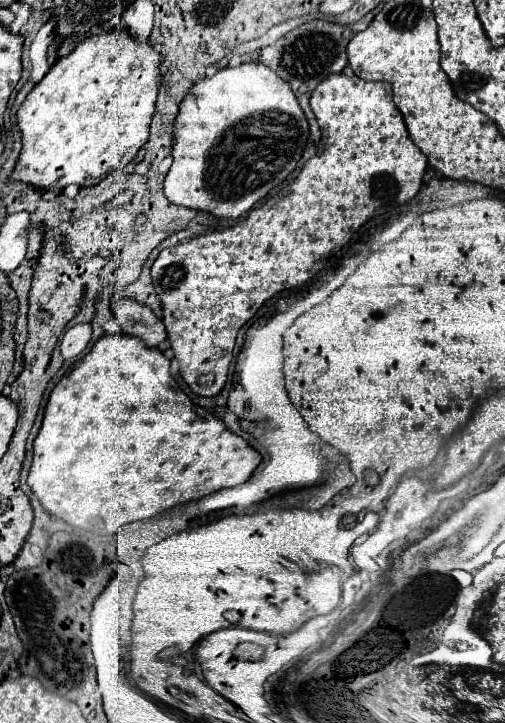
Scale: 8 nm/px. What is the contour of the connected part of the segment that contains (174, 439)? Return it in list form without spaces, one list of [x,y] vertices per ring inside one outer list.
[[[104,335],[94,343],[90,353],[86,353],[82,357],[80,365],[68,377],[60,379],[60,383],[50,393],[42,427],[38,431],[38,437],[34,439],[34,459],[32,459],[32,467],[30,467],[30,475],[28,475],[28,485],[30,485],[32,493],[38,497],[38,501],[50,515],[60,517],[62,521],[66,521],[70,527],[74,527],[78,531],[86,531],[86,533],[94,533],[94,535],[116,535],[118,529],[122,529],[128,523],[154,517],[174,505],[196,501],[196,499],[216,493],[220,489],[242,485],[252,477],[254,469],[262,461],[260,453],[254,451],[242,437],[234,435],[210,411],[198,409],[186,397],[186,393],[176,393],[176,389],[172,387],[172,377],[170,377],[168,369],[170,369],[170,361],[162,355],[162,351],[144,347],[144,343],[140,339],[134,339],[130,335]]]

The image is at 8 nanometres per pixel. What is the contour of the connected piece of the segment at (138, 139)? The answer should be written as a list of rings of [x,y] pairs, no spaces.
[[[112,29],[112,31],[100,31],[98,35],[90,35],[84,37],[66,57],[60,57],[52,69],[44,75],[44,79],[40,83],[34,85],[34,89],[28,93],[28,97],[24,99],[24,103],[18,109],[18,127],[22,133],[22,153],[18,159],[18,165],[12,173],[12,179],[22,181],[32,185],[34,189],[52,189],[52,187],[60,187],[64,189],[66,185],[80,185],[80,187],[90,187],[96,185],[98,181],[102,181],[110,171],[126,167],[134,155],[138,153],[138,149],[148,141],[148,129],[156,111],[156,97],[158,97],[158,89],[160,89],[160,63],[162,63],[162,53],[158,49],[154,49],[150,45],[150,41],[138,41],[136,37],[132,37],[126,29]]]

